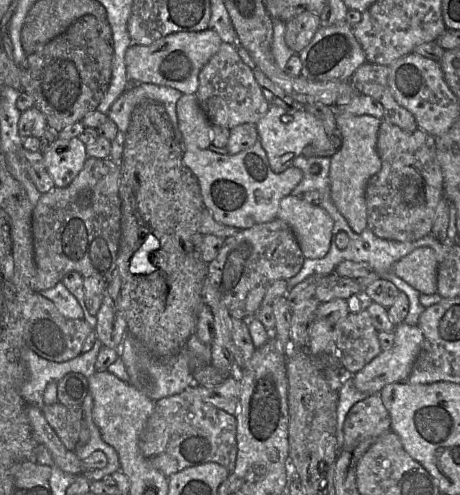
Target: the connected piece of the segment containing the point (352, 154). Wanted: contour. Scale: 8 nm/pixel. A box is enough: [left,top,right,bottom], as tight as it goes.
[331,112,382,234]

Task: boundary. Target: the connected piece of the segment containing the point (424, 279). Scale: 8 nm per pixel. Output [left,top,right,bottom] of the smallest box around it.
[392,246,438,294]

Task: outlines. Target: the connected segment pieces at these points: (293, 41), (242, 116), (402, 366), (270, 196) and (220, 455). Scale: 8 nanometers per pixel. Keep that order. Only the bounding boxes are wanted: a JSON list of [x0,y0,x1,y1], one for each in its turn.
[[285,12,321,53],[195,42,270,129],[353,323,424,394],[183,140,304,229],[139,386,237,477]]

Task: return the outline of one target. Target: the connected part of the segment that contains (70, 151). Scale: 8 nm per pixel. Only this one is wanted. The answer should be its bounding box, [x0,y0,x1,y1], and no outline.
[43,137,88,188]

